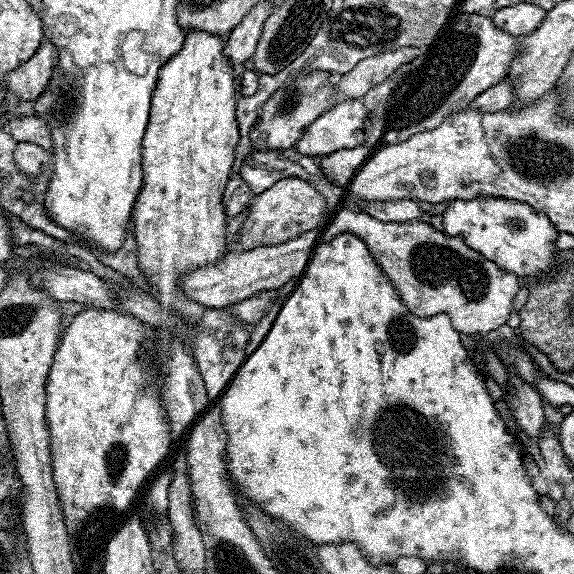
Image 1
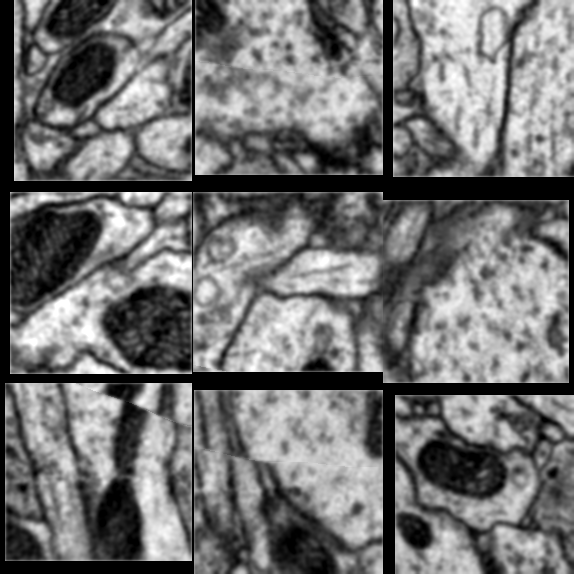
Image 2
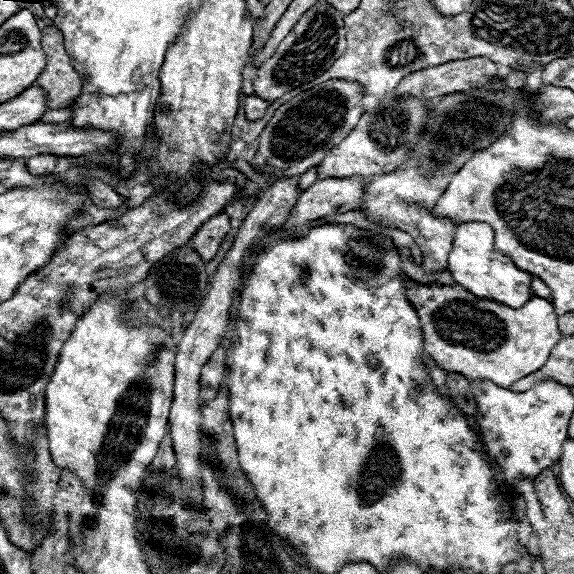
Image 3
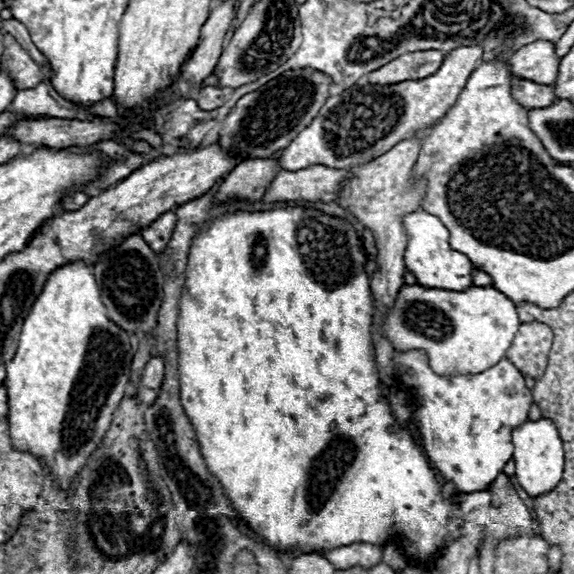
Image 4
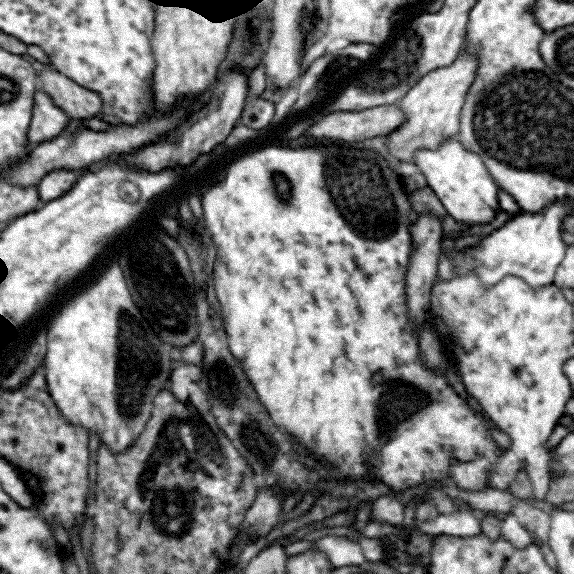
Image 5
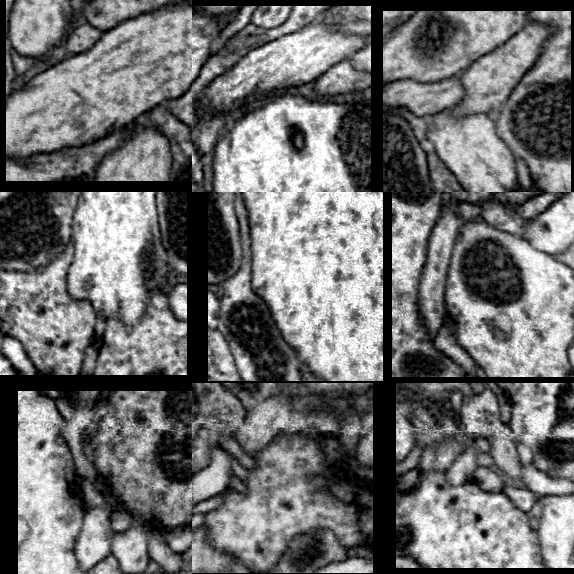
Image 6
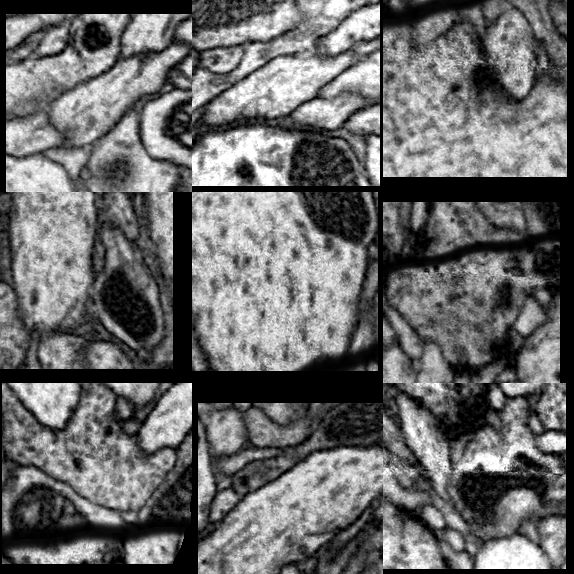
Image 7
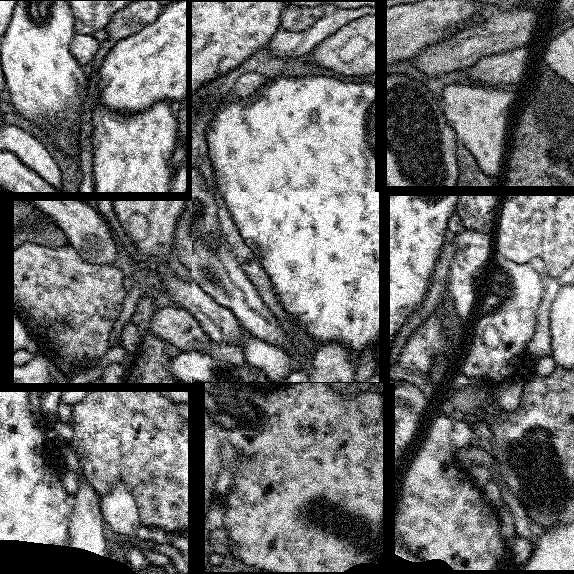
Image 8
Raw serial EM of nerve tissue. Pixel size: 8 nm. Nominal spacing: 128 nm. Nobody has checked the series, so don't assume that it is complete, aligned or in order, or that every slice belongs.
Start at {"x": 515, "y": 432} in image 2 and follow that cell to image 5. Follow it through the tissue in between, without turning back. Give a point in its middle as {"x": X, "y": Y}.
{"x": 460, "y": 180}

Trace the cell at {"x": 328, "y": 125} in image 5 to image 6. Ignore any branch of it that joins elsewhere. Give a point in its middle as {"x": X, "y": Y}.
{"x": 423, "y": 99}

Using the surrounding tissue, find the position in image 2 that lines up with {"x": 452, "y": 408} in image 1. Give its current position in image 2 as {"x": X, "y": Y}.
{"x": 265, "y": 2}

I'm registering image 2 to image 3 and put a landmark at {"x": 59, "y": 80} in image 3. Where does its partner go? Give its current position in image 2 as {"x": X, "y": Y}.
{"x": 411, "y": 47}

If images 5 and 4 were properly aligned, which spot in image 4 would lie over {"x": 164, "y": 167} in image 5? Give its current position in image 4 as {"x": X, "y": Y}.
{"x": 114, "y": 134}

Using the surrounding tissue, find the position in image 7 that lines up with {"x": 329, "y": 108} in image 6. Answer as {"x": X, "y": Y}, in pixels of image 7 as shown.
{"x": 282, "y": 153}

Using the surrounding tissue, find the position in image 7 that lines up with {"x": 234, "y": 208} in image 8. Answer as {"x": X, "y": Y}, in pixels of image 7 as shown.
{"x": 153, "y": 244}

